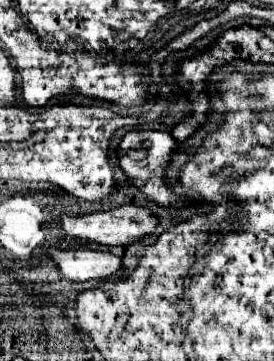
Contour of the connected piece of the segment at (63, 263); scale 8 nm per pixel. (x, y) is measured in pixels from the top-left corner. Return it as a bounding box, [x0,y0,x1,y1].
[54,250,122,282]

